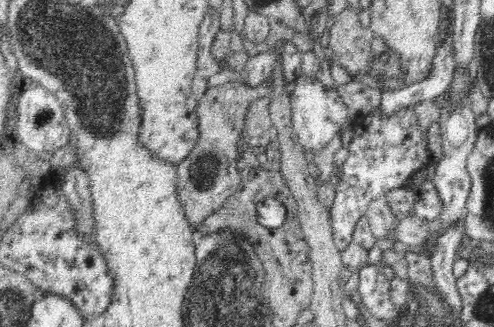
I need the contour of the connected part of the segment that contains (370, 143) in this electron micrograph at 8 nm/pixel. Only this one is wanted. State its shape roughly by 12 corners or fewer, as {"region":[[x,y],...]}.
{"region":[[413,107],[354,120],[329,209],[340,252],[369,202],[429,161]]}

